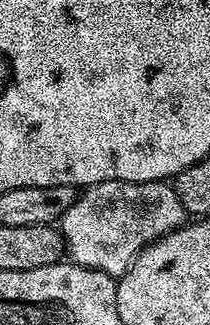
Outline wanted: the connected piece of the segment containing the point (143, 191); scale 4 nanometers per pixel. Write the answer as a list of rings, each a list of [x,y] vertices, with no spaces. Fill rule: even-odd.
[[[106,180],[87,187],[77,193],[74,204],[66,208],[58,223],[60,235],[64,237],[64,248],[67,257],[78,266],[94,268],[119,279],[120,275],[132,267],[132,260],[145,250],[151,242],[156,242],[172,230],[185,225],[186,215],[182,208],[182,200],[178,200],[175,185],[162,182],[119,182]]]

